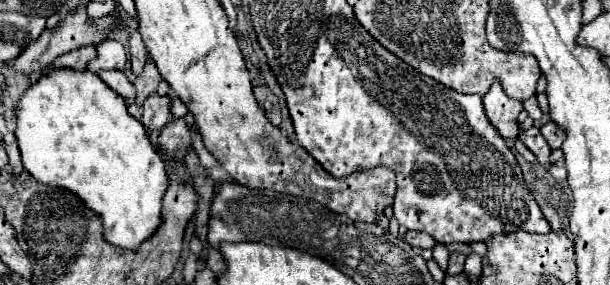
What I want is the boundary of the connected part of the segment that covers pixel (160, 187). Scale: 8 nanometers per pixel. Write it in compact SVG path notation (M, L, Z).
M52 69L22 95L16 107L16 117L16 139L28 173L44 185L62 187L74 193L102 219L104 239L110 245L136 251L152 231L160 227L162 197L168 189L166 165L150 143L144 125L128 115L124 99L116 91L108 89L98 75L74 69Z

